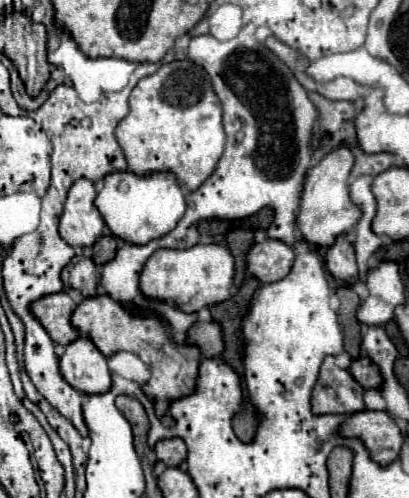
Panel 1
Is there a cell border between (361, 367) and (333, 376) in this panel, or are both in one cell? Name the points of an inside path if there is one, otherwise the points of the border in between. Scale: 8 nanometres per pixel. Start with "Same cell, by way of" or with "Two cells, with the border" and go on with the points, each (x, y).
Two cells, with the border (349, 370), (352, 373), (352, 376), (365, 389)

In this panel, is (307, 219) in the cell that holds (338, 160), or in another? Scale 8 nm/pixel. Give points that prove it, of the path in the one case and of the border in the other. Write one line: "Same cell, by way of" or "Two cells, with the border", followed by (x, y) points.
Same cell, by way of (323, 191)

